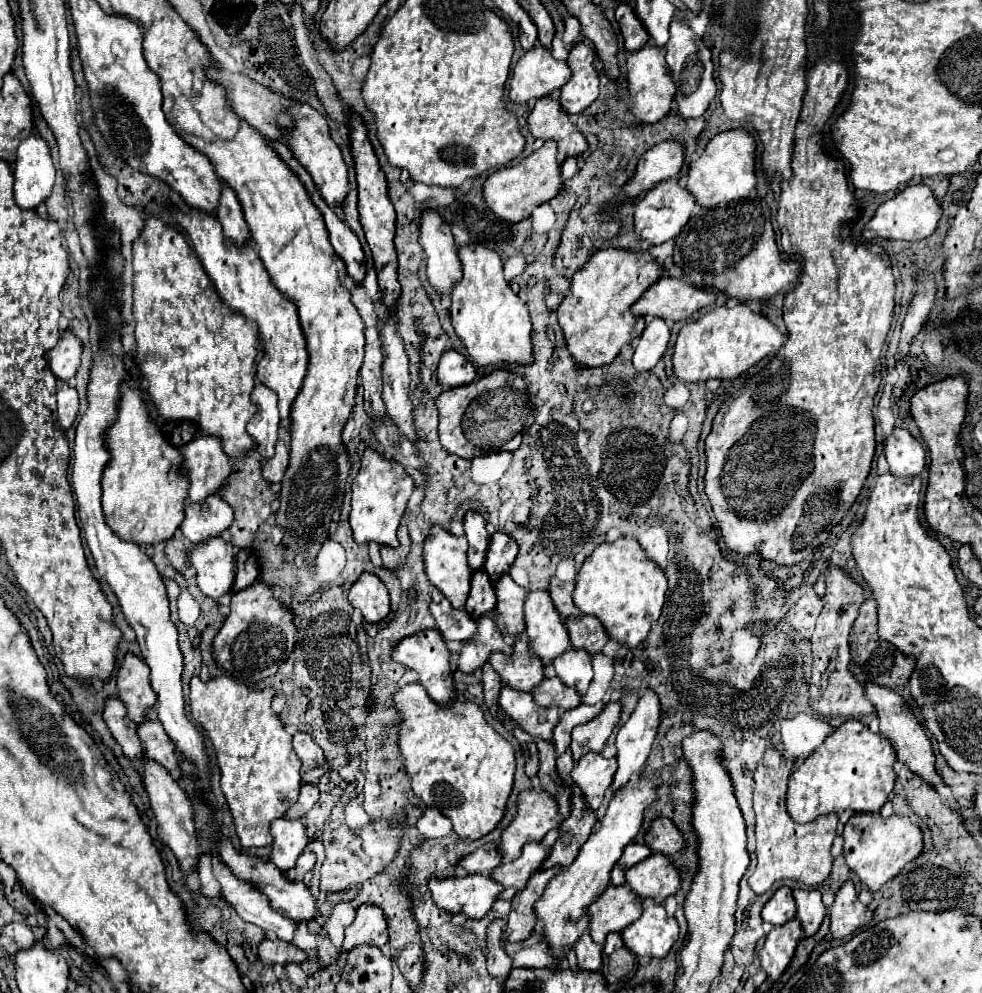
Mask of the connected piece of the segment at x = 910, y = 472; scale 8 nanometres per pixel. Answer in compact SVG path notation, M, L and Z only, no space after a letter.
M895 427L893 435L885 441L885 457L895 477L917 477L925 469L923 445L903 427Z

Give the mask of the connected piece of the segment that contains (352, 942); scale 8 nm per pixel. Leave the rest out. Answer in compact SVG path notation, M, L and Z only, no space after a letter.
M365 903L357 909L355 921L345 929L343 949L349 951L361 943L383 947L387 939L389 939L389 931L387 931L387 917L383 909L379 909L377 905Z

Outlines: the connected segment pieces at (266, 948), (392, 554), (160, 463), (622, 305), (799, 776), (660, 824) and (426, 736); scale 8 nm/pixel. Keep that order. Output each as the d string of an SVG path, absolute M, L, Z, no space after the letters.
M267 937L261 941L259 945L259 957L261 961L265 961L267 965L287 965L287 963L303 963L307 959L307 953L301 951L299 947L295 947L293 943L275 939L275 937Z
M401 525L401 527L399 527L397 537L399 537L399 541L401 541L401 545L399 545L397 549L385 549L385 547L381 547L383 565L385 565L387 569L393 569L393 571L405 565L407 555L409 555L409 549L411 549L411 537L409 537L407 525Z
M127 373L121 383L117 419L105 433L109 461L103 469L103 513L107 525L125 541L155 545L169 541L183 521L183 503L187 499L189 479L179 471L181 451L171 445L163 431L153 423L143 393L131 383Z
M603 249L575 273L571 283L571 297L559 307L559 325L565 333L567 349L573 359L587 367L609 365L621 347L639 335L643 317L631 313L631 305L663 275L663 267L649 251L631 249Z
M849 719L835 729L789 777L787 811L793 821L809 823L833 811L853 809L859 813L877 813L895 787L893 763L897 751L891 741L873 733L865 723Z
M655 819L649 833L645 835L645 843L659 853L665 855L675 855L685 849L685 839L681 831L675 827L671 819Z
M419 685L401 687L395 693L395 705L403 715L401 723L401 755L405 757L405 767L411 777L413 793L433 809L439 809L445 817L451 819L453 831L465 841L477 841L483 835L491 833L501 819L505 817L507 799L513 789L515 775L515 749L507 743L483 717L483 711L473 701L457 699L451 707L437 705L427 691Z

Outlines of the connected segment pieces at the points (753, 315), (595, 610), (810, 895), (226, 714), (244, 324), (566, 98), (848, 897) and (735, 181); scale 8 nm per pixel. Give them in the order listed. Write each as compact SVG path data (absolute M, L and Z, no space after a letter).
M747 303L717 307L697 321L687 323L677 337L673 349L673 371L681 381L735 379L751 365L777 351L785 343L785 335L761 311L753 311Z
M621 537L613 543L599 545L585 559L585 563L583 563L583 567L579 569L579 575L577 575L577 585L575 585L575 591L573 591L573 603L579 607L581 613L595 615L605 625L611 639L619 641L621 645L635 647L647 637L651 625L659 619L663 603L665 603L665 591L667 591L667 579L665 579L661 567L653 559L647 557L647 553L643 551L643 547L639 545L637 539Z
M795 889L795 903L797 903L797 919L803 925L805 937L811 937L821 927L821 921L827 913L821 893L817 889Z
M227 675L213 677L209 681L201 681L199 677L191 679L191 717L197 721L207 737L213 743L217 763L221 769L221 787L227 797L237 835L241 839L241 845L245 849L249 847L269 847L273 843L273 837L269 833L271 821L277 817L283 817L285 811L291 807L293 801L299 797L301 787L301 761L293 751L293 737L283 729L283 723L279 715L271 709L271 701L275 697L275 689L251 689L245 683L239 683Z
M149 217L143 231L133 241L133 271L135 357L139 373L147 383L147 393L157 405L161 417L167 421L193 421L199 425L201 435L221 437L223 449L229 457L239 457L243 449L251 451L253 441L247 435L245 425L257 411L251 401L251 391L257 383L257 365L265 353L257 325L219 299L213 281L205 273L185 235L157 217Z
M579 41L567 59L573 77L561 87L559 101L569 115L577 115L587 109L599 95L599 73L595 69L595 49L585 41Z
M845 881L841 885L829 909L829 915L831 915L831 935L835 939L849 937L867 923L869 907L859 901L853 881Z
M731 129L715 135L707 143L705 151L695 161L691 161L691 167L689 167L687 189L695 195L697 203L703 207L713 207L713 205L719 205L721 201L747 197L757 183L755 147L757 145L753 135L745 129Z

